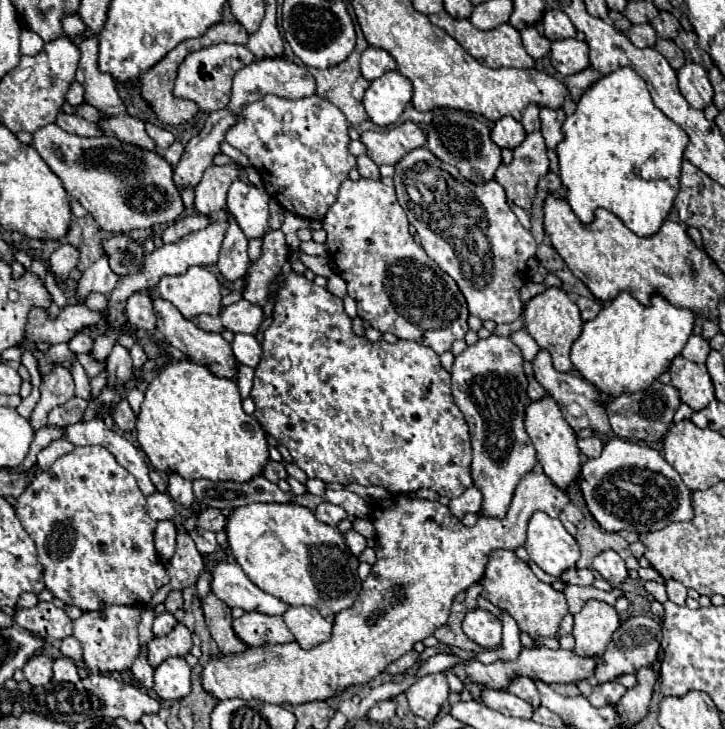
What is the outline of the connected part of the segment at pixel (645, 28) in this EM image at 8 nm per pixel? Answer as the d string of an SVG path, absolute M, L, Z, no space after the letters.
M640 24L640 26L632 26L628 30L628 38L638 48L652 48L658 36L656 36L656 32L654 32L654 28L650 24Z

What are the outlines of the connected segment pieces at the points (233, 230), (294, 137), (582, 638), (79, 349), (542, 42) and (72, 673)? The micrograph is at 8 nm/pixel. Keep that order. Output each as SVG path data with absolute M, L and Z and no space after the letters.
M228 214L228 230L222 242L218 270L228 282L234 282L236 278L242 278L248 268L248 238L236 224L234 216Z
M264 96L262 100L244 104L240 110L240 120L226 132L226 142L238 148L250 160L250 164L260 172L268 196L274 198L284 210L296 216L306 216L308 220L322 220L328 208L336 202L340 184L348 178L348 172L356 168L356 156L352 156L348 150L348 126L346 116L332 102L320 96L300 100Z
M588 600L582 610L574 614L574 652L578 656L600 658L618 626L620 616L614 606L598 600Z
M76 334L70 342L68 342L68 348L78 356L78 354L84 354L84 352L90 352L92 350L92 338L86 336L86 334Z
M534 26L520 30L520 34L522 34L522 44L532 58L542 58L550 50L550 40L540 36Z
M68 658L54 660L54 680L58 680L58 682L76 682L76 680L80 680L74 662L68 660Z

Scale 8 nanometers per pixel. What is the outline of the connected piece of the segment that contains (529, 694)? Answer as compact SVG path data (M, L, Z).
M514 678L512 684L508 686L508 692L516 694L518 698L522 698L530 704L540 704L540 694L536 690L536 684L530 678Z

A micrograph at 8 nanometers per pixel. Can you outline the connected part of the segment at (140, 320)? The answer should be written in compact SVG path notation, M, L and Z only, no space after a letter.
M134 292L128 300L126 300L126 308L124 308L124 314L126 314L126 320L140 328L140 330L148 330L148 332L154 332L156 328L156 316L154 316L154 308L152 308L152 302L146 294L142 292Z

